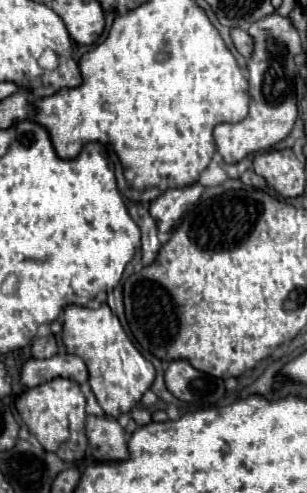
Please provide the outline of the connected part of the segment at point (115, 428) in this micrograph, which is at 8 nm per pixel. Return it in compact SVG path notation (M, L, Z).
M86 417L86 437L92 457L98 461L122 461L128 459L126 433L112 417Z

